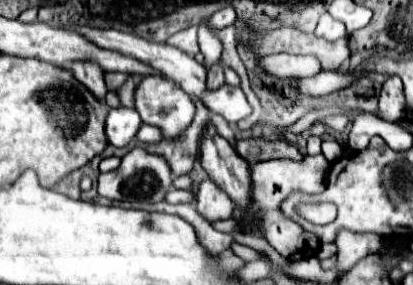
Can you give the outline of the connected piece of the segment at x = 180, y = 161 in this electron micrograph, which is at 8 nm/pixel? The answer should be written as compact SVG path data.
M196 101L196 103L198 103L198 111L194 117L194 123L192 123L192 127L186 129L186 135L182 135L182 139L160 141L158 145L146 147L154 155L160 155L168 161L174 177L190 173L194 159L198 155L198 131L202 131L202 123L206 123L206 119L210 119L210 111L202 105L202 101Z

